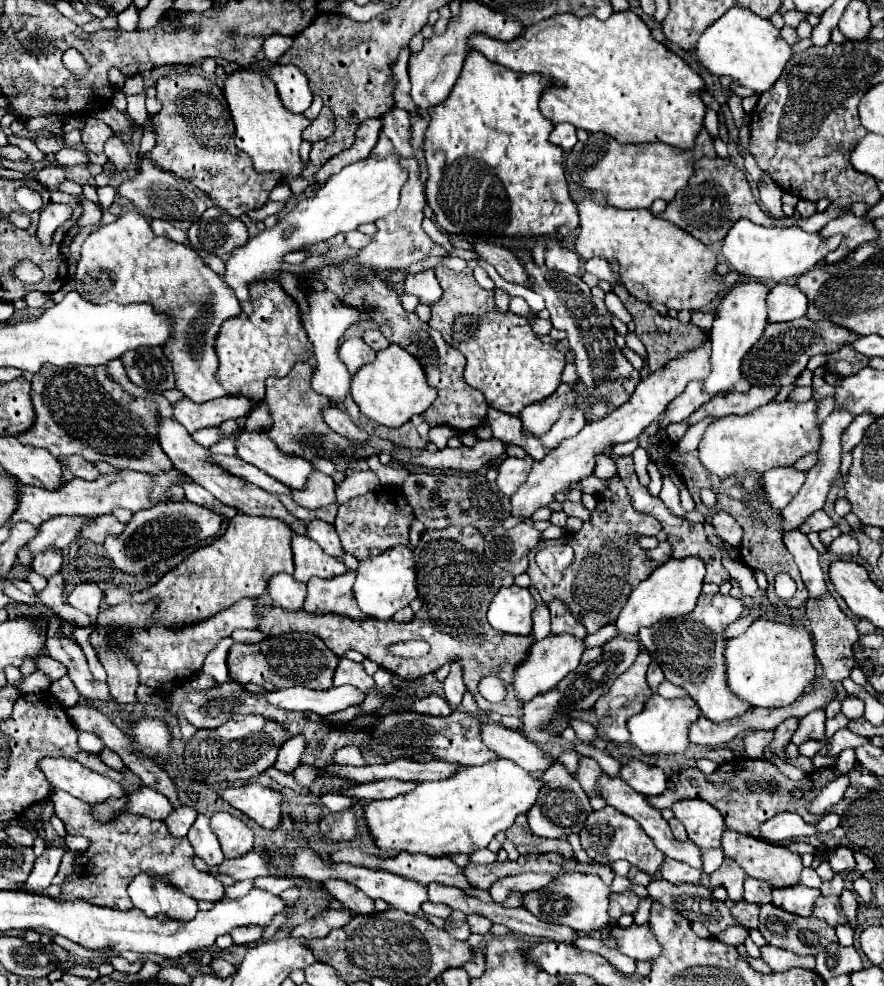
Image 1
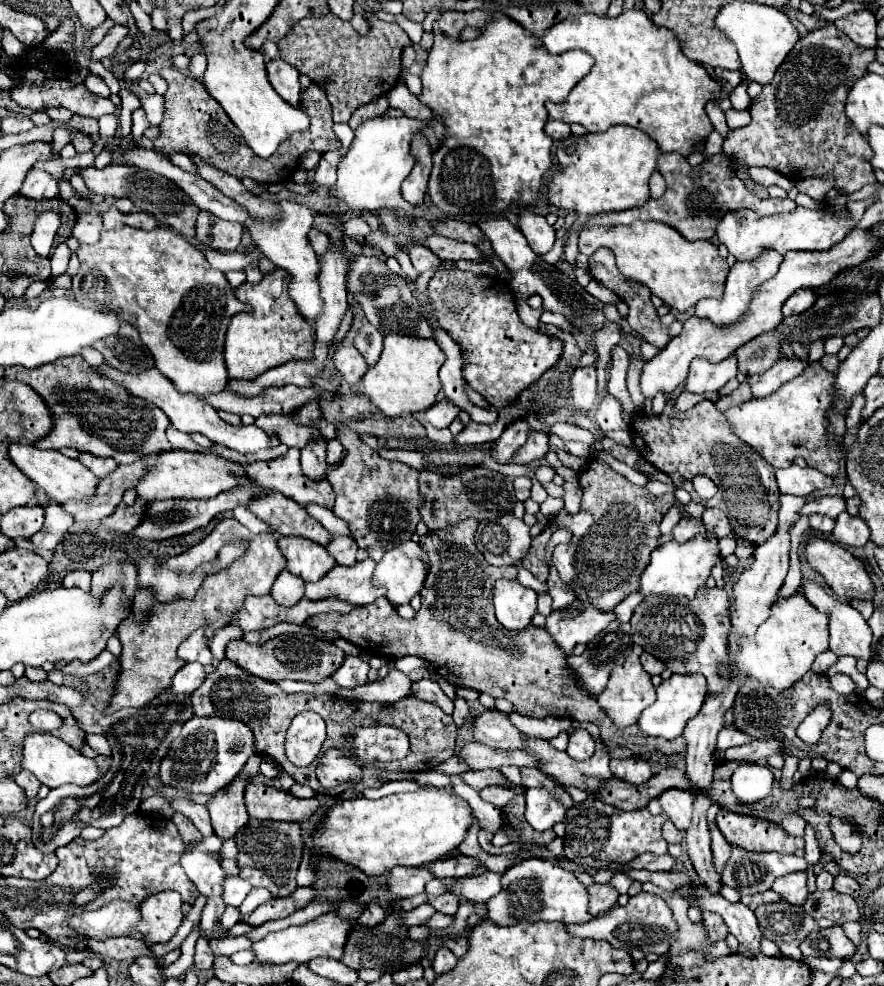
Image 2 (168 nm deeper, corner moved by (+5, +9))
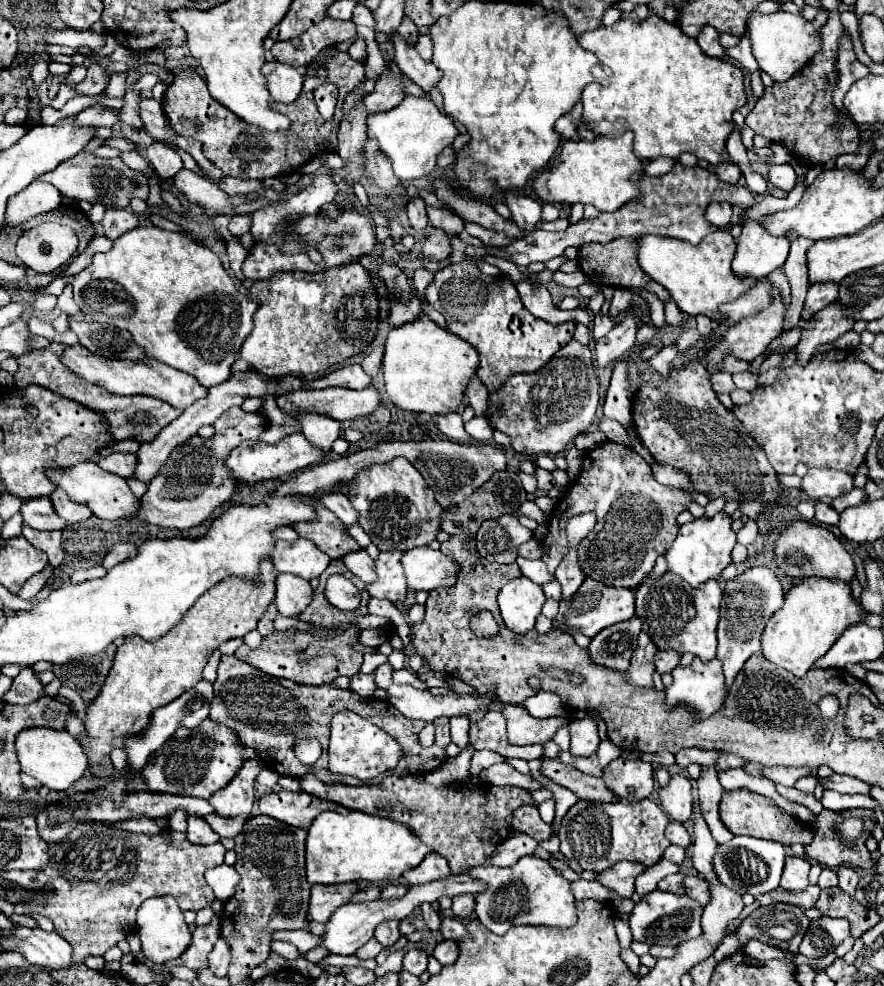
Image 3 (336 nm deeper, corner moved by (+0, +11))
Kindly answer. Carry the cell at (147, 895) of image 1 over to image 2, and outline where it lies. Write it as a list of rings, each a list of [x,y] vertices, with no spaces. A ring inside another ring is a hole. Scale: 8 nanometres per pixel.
[[[162,891],[158,895],[150,895],[140,903],[140,911],[144,911],[144,919],[148,919],[148,939],[150,943],[166,943],[182,923],[182,899],[176,891]]]

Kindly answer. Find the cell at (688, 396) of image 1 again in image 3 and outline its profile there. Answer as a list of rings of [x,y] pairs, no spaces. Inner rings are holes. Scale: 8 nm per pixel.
[[[773,289],[773,299],[767,309],[761,309],[753,317],[745,317],[743,321],[733,325],[725,333],[725,341],[719,347],[709,349],[709,373],[719,371],[721,357],[727,353],[733,353],[739,359],[745,357],[745,361],[749,363],[765,353],[769,343],[781,333],[785,311],[787,309],[783,305],[781,291]]]

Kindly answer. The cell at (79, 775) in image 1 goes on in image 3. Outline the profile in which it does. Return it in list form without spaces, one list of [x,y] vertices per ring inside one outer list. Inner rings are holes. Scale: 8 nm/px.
[[[49,727],[23,729],[17,735],[15,749],[17,749],[17,759],[19,759],[19,765],[21,765],[21,771],[31,775],[41,785],[45,785],[53,791],[65,791],[77,779],[81,779],[81,775],[89,769],[87,757],[83,753],[79,741],[73,735],[69,735],[65,729],[63,731],[55,731],[55,729],[49,729]]]

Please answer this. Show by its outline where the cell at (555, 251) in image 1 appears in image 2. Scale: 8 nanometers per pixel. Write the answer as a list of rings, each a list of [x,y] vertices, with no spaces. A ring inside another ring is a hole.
[[[522,211],[520,213],[520,231],[528,239],[536,255],[548,253],[554,245],[554,229],[546,223],[542,215],[536,215],[532,211]]]

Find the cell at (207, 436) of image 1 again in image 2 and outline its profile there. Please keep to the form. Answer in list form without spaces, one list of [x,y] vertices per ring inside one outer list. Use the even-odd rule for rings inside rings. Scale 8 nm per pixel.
[[[102,367],[98,369],[102,375],[114,379],[116,383],[124,385],[124,389],[148,403],[154,403],[156,407],[160,407],[164,413],[166,413],[168,419],[172,421],[172,425],[178,429],[178,431],[184,431],[184,433],[202,433],[206,435],[210,441],[214,443],[222,443],[234,451],[240,451],[244,455],[250,455],[250,453],[256,453],[260,449],[270,449],[272,447],[272,441],[270,441],[270,435],[266,431],[262,431],[260,427],[256,425],[240,425],[240,427],[234,427],[226,421],[220,421],[220,415],[214,407],[208,407],[202,397],[196,397],[193,393],[178,393],[172,383],[168,383],[168,379],[164,379],[164,375],[160,375],[158,369],[150,369],[150,371],[142,371],[142,373],[122,373],[122,371],[116,371],[114,367]]]

